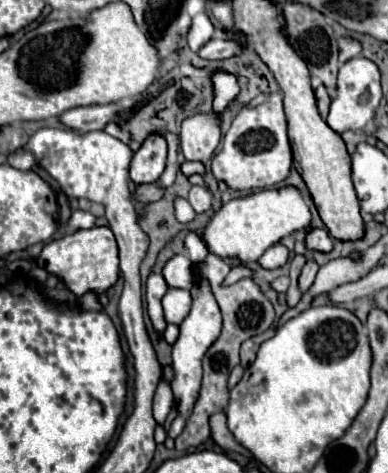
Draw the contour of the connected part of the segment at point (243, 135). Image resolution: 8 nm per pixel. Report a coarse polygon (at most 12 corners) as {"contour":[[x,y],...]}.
{"contour":[[282,93],[238,111],[212,173],[264,189],[292,167]]}

